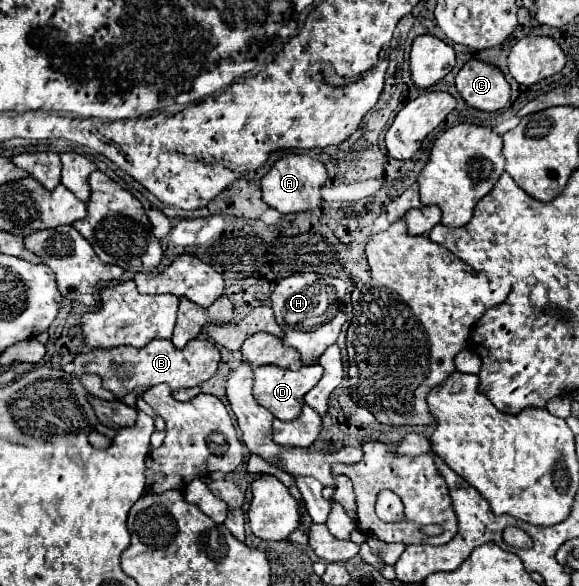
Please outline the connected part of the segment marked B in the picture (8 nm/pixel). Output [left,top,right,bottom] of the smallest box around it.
[74,340,220,400]

